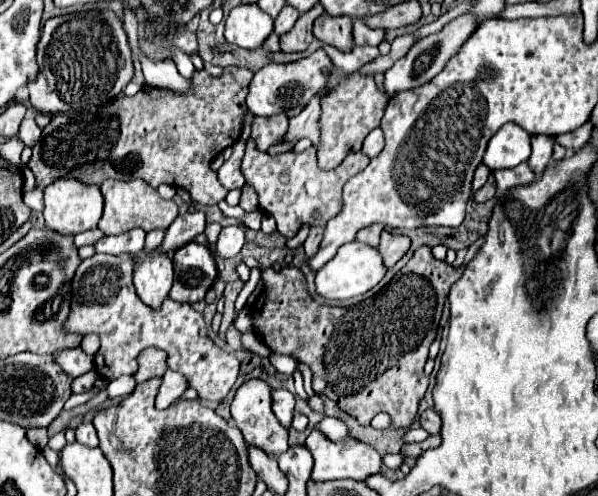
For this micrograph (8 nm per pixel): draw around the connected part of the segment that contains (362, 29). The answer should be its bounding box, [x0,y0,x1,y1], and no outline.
[353,19,383,45]

